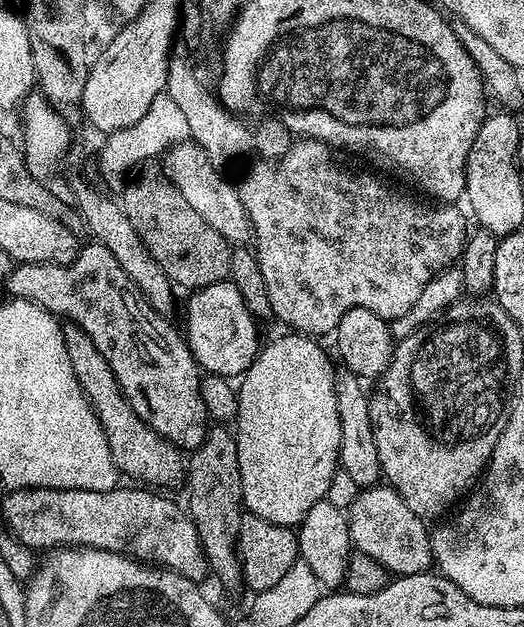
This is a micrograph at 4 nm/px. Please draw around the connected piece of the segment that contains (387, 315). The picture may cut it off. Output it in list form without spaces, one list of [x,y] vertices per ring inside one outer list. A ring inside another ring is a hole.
[[[298,139],[290,146],[290,150],[277,159],[258,159],[255,165],[242,177],[242,182],[237,182],[236,188],[244,211],[250,221],[250,232],[252,234],[252,249],[260,263],[260,275],[264,275],[264,287],[268,287],[268,303],[272,303],[272,314],[279,317],[284,324],[293,332],[303,335],[319,335],[318,333],[333,334],[338,328],[340,319],[344,311],[352,311],[352,307],[364,307],[376,315],[380,315],[389,323],[398,317],[403,317],[416,303],[416,298],[428,283],[441,273],[443,269],[451,264],[450,261],[461,254],[463,245],[466,244],[468,228],[466,221],[462,218],[462,213],[450,203],[427,203],[425,200],[413,201],[410,197],[405,197],[402,193],[397,193],[394,189],[389,189],[382,181],[377,181],[370,173],[353,173],[350,169],[345,169],[337,161],[335,150],[322,141],[312,141],[309,139]]]

